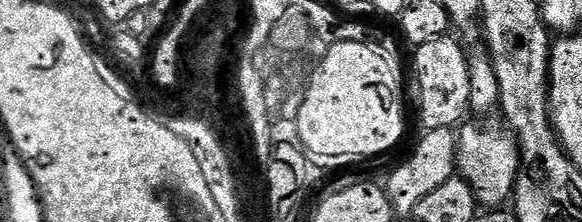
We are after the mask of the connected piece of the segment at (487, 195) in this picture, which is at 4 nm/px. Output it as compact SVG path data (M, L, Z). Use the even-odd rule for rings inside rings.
M467 125L458 133L456 168L459 176L468 182L481 206L503 206L500 204L507 197L509 200L513 196L516 174L520 172L520 151L517 142L511 136L503 137L496 129L487 129L484 125Z

